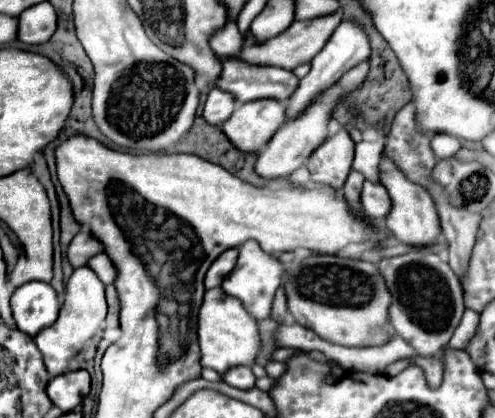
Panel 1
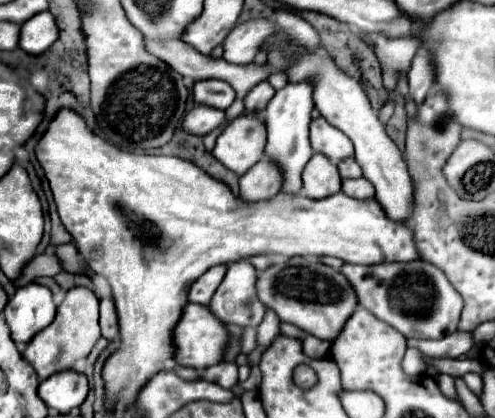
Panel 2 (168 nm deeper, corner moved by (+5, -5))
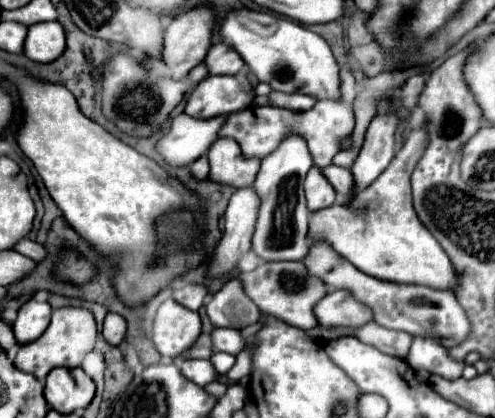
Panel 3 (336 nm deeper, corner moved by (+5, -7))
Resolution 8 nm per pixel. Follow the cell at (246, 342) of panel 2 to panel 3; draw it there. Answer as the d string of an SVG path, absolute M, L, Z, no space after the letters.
M214 329L214 349L238 355L246 345L240 329Z

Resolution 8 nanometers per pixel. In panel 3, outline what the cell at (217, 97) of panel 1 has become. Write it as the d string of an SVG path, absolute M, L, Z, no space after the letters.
M186 113L172 119L166 135L158 141L158 151L172 165L190 165L218 139L218 127L222 127L226 115L212 119L194 119Z

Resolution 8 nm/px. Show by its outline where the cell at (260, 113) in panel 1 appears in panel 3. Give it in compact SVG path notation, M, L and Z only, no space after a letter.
M216 139L208 149L210 159L210 179L218 183L228 183L232 187L248 187L254 183L260 169L258 159L242 159L238 143L234 139Z

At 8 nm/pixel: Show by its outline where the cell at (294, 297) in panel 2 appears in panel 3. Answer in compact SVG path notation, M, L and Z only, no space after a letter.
M302 261L262 263L250 273L240 273L240 281L244 285L246 295L258 305L264 315L272 315L302 331L318 327L318 319L314 319L314 303L318 303L322 295L328 295L328 287L320 279L314 279L306 271L306 265Z

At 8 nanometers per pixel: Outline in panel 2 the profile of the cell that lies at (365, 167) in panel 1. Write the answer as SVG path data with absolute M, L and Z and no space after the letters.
M318 117L310 123L310 141L312 149L326 155L332 163L342 161L342 157L354 155L352 141L334 125L330 125L324 117Z

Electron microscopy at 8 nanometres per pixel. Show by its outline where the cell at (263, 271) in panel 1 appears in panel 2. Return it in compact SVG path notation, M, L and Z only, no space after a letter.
M236 261L228 267L220 289L212 295L208 307L222 323L240 327L258 327L266 307L254 293L256 269L248 261Z

